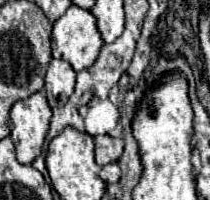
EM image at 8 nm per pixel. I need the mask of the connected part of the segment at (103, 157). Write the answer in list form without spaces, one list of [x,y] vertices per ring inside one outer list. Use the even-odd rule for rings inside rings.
[[[98,135],[94,137],[96,143],[96,163],[98,165],[108,165],[120,159],[124,151],[124,141],[110,137],[110,135]]]

